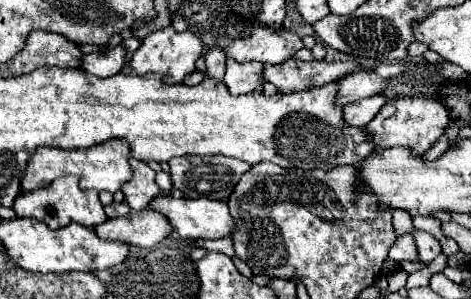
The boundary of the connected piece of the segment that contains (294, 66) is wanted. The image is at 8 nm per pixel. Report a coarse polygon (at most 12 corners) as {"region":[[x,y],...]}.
{"region":[[355,62],[265,64],[265,80],[279,92],[335,82],[361,66]]}

